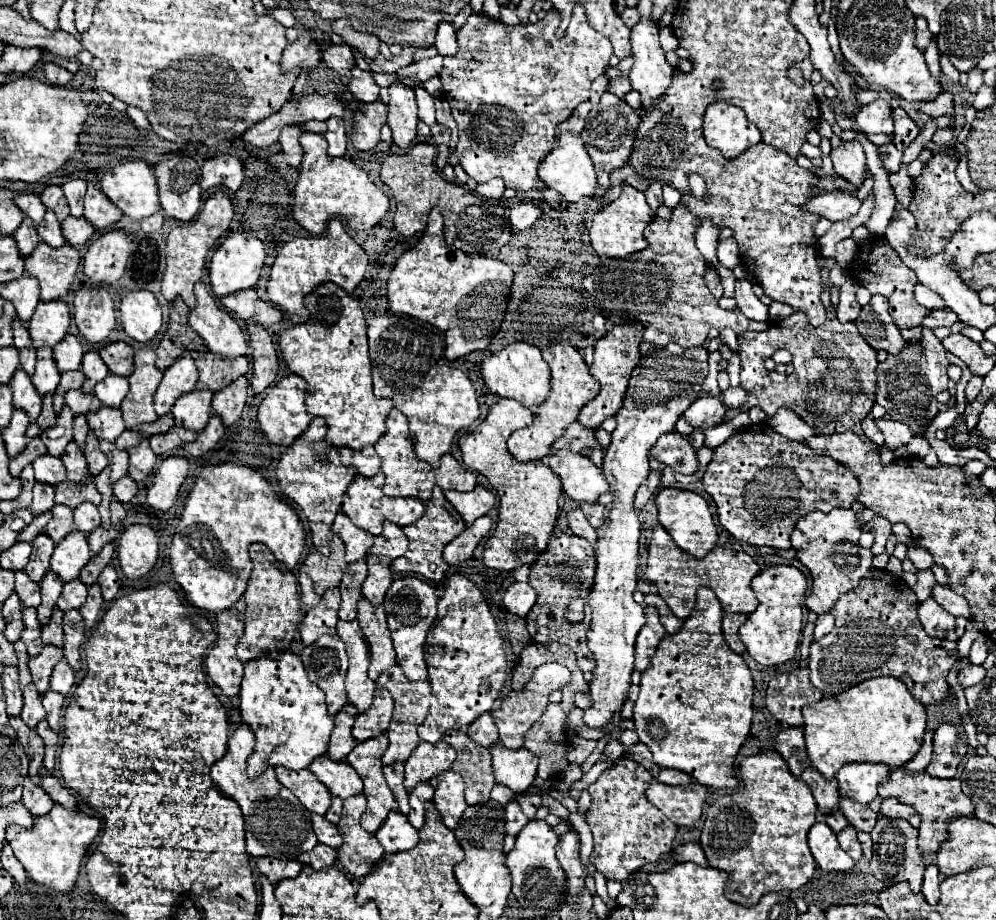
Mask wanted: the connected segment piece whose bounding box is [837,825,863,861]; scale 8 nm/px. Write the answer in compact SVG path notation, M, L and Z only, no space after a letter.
M849 825L847 831L837 833L837 837L839 837L841 847L851 855L853 861L859 861L859 859L863 857L863 853L861 853L861 845L859 845L859 841L857 841L857 831L855 831L851 825Z

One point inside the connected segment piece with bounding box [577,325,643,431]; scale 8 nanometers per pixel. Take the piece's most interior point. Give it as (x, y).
(617, 354)

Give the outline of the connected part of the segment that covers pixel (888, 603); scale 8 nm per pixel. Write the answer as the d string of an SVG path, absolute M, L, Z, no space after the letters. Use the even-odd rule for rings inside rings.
M871 569L851 593L843 593L831 607L831 615L835 617L833 631L811 643L807 659L811 683L825 695L835 695L867 679L891 675L903 681L921 705L945 701L949 691L945 679L957 661L957 643L929 637L917 619L917 605L915 593L903 579L881 569ZM903 631L915 635L917 643L905 641Z

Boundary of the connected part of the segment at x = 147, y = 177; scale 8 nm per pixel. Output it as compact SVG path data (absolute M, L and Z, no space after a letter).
M125 161L105 171L101 191L133 221L141 221L159 211L155 175L145 161Z

